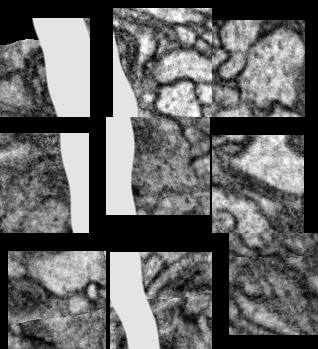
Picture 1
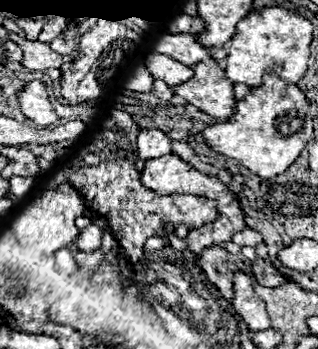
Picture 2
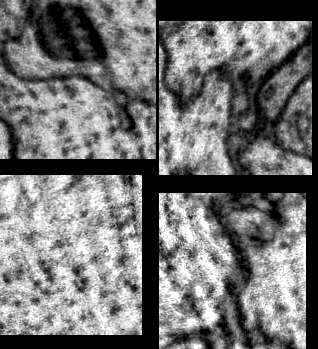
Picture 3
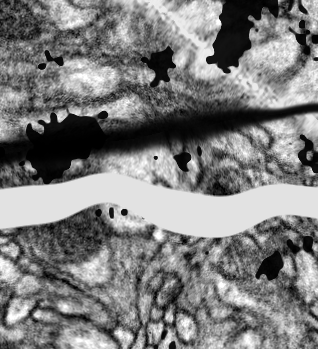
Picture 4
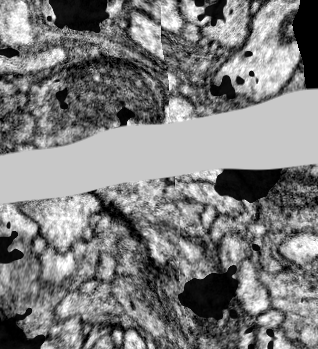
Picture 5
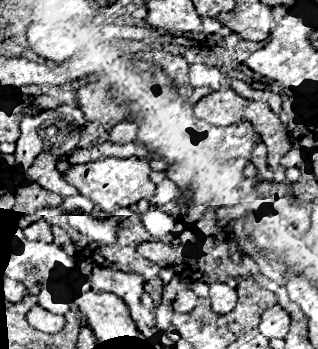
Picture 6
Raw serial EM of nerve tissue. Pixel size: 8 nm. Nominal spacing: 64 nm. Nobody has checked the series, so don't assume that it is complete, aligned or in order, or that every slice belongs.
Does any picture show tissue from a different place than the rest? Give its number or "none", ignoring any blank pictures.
3

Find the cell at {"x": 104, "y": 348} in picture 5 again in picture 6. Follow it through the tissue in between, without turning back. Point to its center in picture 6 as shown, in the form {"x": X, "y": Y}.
{"x": 186, "y": 301}

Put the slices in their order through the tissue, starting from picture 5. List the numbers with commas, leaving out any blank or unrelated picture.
5, 2, 6, 1, 4

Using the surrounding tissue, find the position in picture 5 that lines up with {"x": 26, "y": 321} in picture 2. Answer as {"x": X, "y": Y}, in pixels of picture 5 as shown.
{"x": 31, "y": 329}

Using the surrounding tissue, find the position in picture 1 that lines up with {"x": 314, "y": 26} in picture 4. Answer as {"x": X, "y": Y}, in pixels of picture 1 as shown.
{"x": 263, "y": 98}

